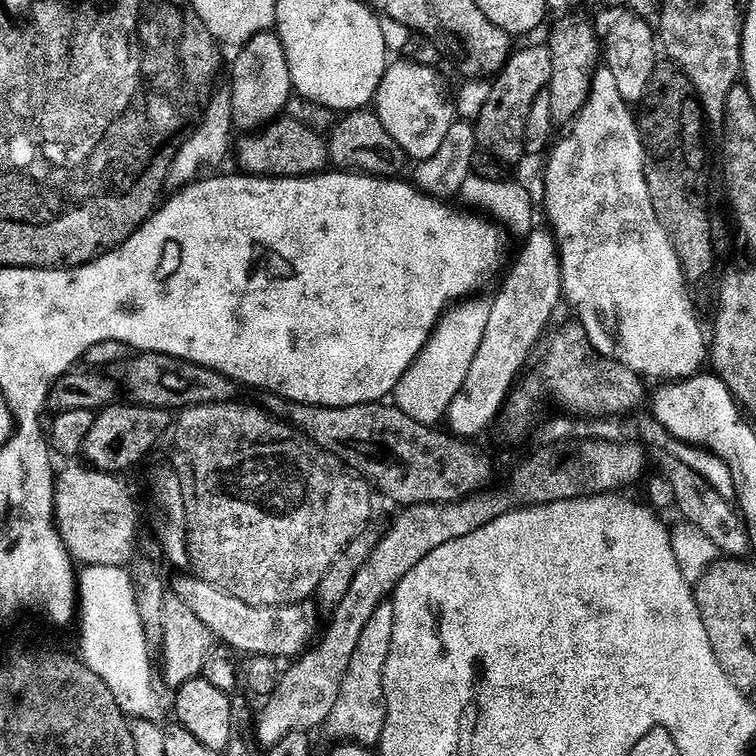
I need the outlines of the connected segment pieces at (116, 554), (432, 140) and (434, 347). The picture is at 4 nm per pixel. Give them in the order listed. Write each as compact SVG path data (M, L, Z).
M93 466L85 467L59 469L56 477L56 529L60 531L62 542L77 565L124 568L136 552L136 535L140 532L142 516L136 513L136 504L119 475L101 472Z
M400 58L397 64L396 61L389 63L380 89L376 92L376 117L382 126L386 126L386 134L402 146L405 157L412 159L413 156L416 162L434 158L450 126L458 120L453 93L448 93L448 84L438 73L436 68L418 66L407 58Z
M468 298L455 306L449 307L436 324L424 349L414 358L410 370L402 374L394 393L394 403L414 422L439 425L448 415L450 402L454 402L454 394L462 390L462 382L466 382L466 373L474 363L474 354L478 354L478 346L482 346L482 337L486 334L486 325L490 323L491 303L487 299L474 300Z

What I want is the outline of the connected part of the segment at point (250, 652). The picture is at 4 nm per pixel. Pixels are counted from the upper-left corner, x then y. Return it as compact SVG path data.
M184 574L174 588L174 594L190 608L210 630L217 641L233 653L248 656L274 656L277 658L296 658L307 647L308 620L304 617L304 608L288 604L284 608L255 608L239 598L226 594L218 586L201 580L195 574Z

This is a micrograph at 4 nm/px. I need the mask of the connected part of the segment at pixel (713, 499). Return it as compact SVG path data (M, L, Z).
M671 458L665 460L662 474L670 482L670 486L674 486L675 511L681 512L684 515L681 517L685 521L698 526L698 530L702 530L702 534L706 534L706 538L710 538L710 542L714 542L714 546L718 546L718 550L725 557L747 557L749 555L747 552L753 545L747 536L747 526L734 507L733 501L729 497L718 494L718 490L714 490L714 486L710 486L710 482L706 482L706 478L702 478L702 474L690 470L690 466L686 466L686 462Z

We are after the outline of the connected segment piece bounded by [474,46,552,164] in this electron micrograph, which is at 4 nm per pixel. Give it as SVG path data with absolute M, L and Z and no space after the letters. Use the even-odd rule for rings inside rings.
M517 47L504 69L491 81L486 106L483 107L481 116L474 120L477 145L504 164L523 161L526 118L530 118L530 106L534 106L534 98L538 98L538 94L547 89L551 77L551 47Z

